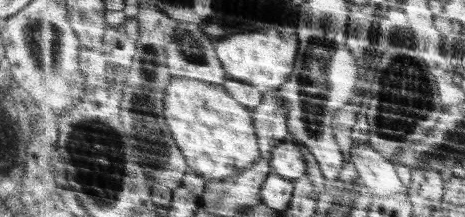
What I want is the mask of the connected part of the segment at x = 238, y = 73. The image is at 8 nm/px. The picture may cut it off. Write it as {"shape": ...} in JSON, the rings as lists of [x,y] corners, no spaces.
{"shape":[[[271,28],[269,32],[259,30],[219,39],[216,41],[216,52],[221,62],[225,64],[225,70],[230,78],[258,86],[267,94],[271,89],[279,89],[279,86],[289,82],[295,64],[298,64],[300,44],[297,34],[285,38],[285,34]]]}

